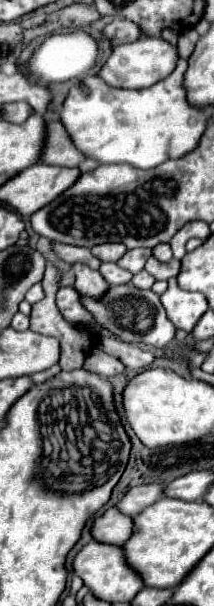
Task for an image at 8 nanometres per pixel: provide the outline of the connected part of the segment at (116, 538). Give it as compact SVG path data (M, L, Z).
M110 507L106 513L94 519L92 539L108 545L122 545L132 535L132 519L122 515L116 507Z

